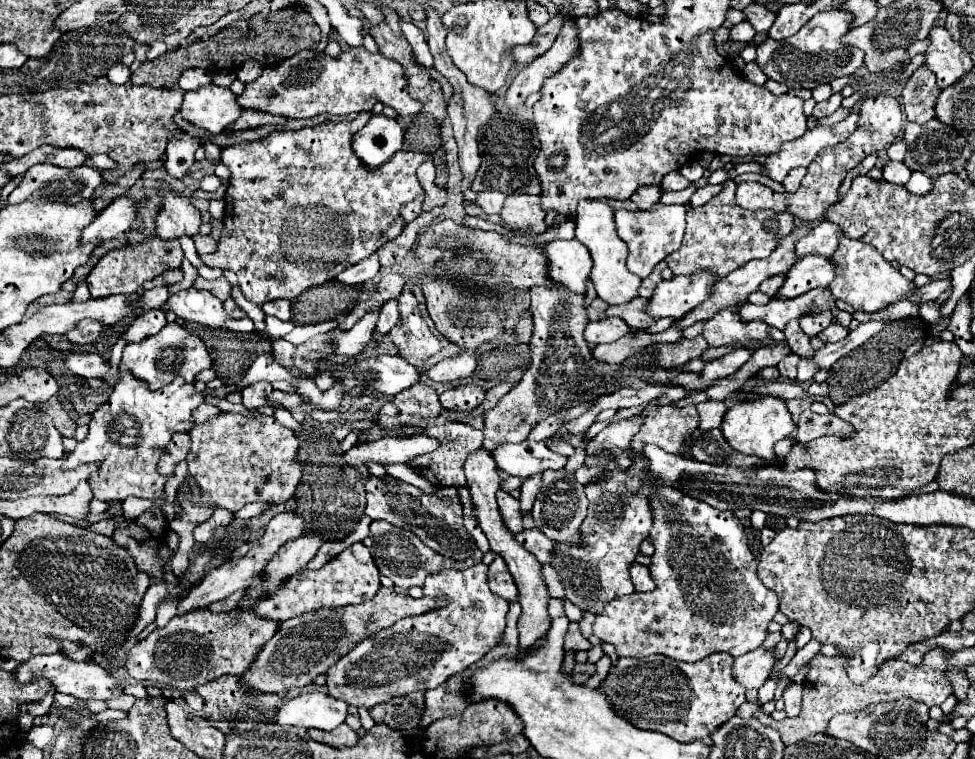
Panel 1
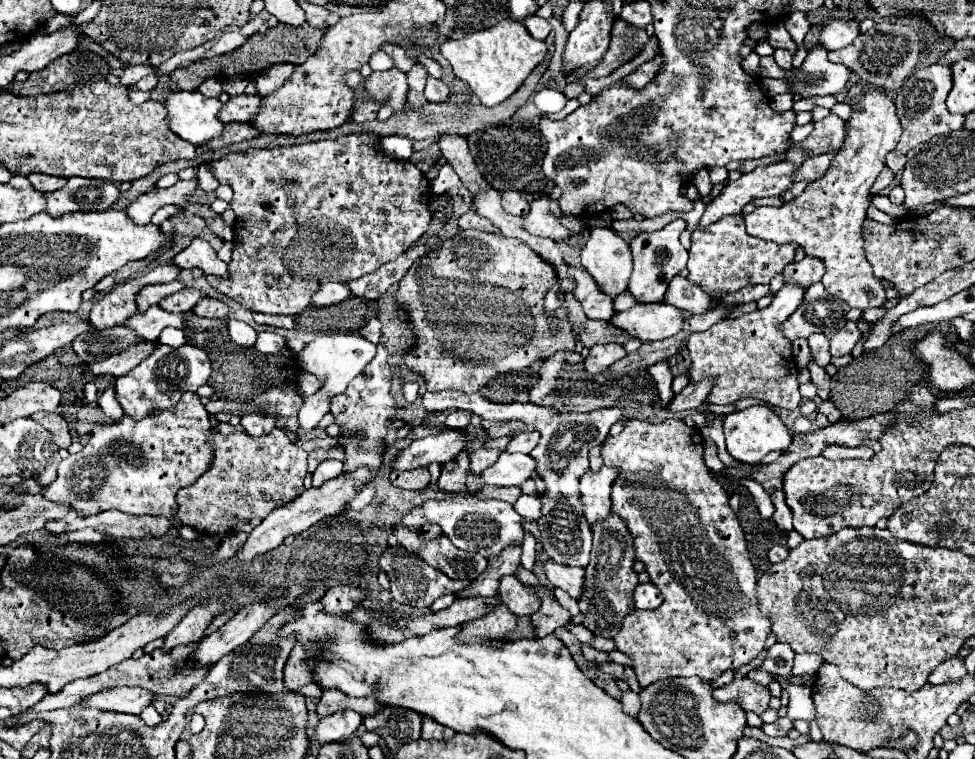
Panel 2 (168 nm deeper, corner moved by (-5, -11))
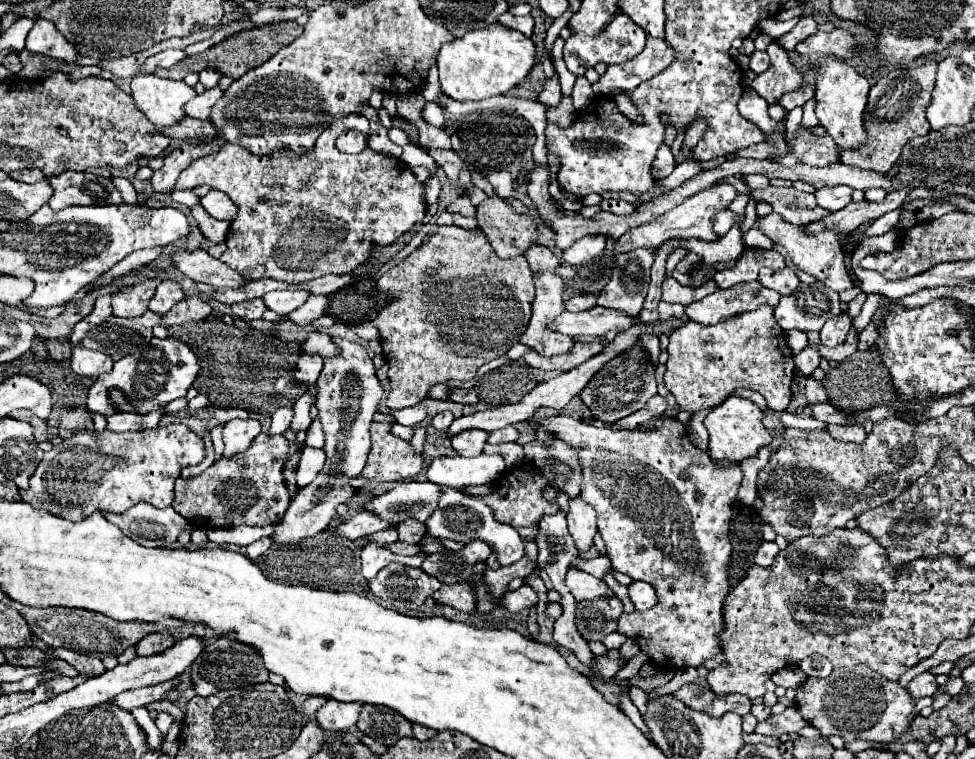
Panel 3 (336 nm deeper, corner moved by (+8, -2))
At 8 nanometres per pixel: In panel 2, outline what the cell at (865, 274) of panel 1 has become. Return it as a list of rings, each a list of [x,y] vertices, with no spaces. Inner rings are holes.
[[[868,90],[852,104],[852,116],[848,118],[852,130],[844,146],[838,150],[824,176],[810,182],[798,198],[782,206],[760,206],[744,216],[746,232],[758,238],[766,238],[778,244],[796,242],[806,254],[822,256],[826,274],[822,278],[824,288],[834,298],[844,300],[850,308],[880,308],[888,302],[886,286],[872,274],[872,266],[862,248],[862,222],[870,206],[870,188],[876,182],[880,170],[886,166],[886,154],[898,144],[902,136],[902,124],[896,114],[894,100],[882,90]]]

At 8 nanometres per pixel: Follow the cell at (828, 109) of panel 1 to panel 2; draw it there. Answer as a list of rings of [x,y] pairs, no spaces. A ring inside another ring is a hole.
[[[828,114],[826,118],[814,122],[814,132],[808,136],[802,148],[810,148],[814,156],[826,152],[826,150],[838,150],[844,140],[844,120],[836,114]]]

